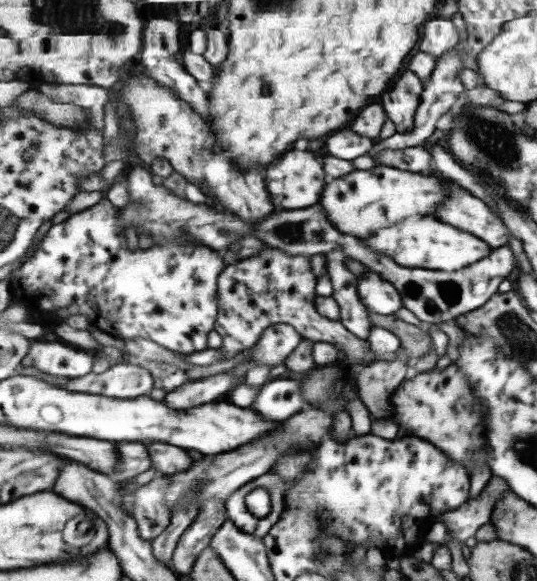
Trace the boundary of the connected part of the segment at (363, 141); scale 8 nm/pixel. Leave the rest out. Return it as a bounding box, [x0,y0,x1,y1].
[328,130,376,159]

